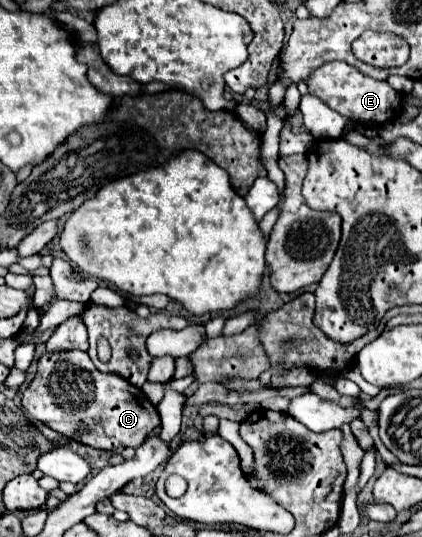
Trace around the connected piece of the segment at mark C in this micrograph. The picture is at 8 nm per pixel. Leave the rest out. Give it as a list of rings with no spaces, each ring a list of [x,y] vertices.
[[[83,351],[45,353],[37,363],[39,369],[33,383],[23,393],[23,407],[47,427],[89,447],[105,451],[123,447],[137,449],[161,423],[155,405],[141,389],[131,387],[125,379],[97,369],[87,371],[87,363],[91,363],[91,359]]]

